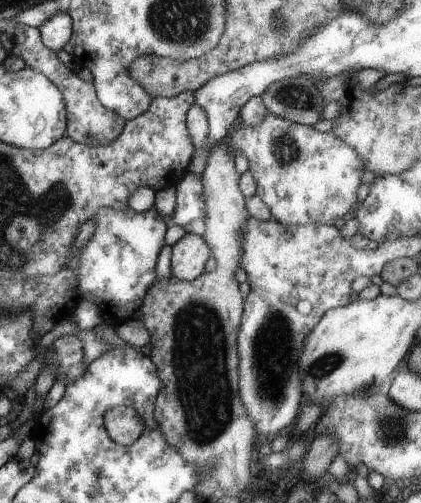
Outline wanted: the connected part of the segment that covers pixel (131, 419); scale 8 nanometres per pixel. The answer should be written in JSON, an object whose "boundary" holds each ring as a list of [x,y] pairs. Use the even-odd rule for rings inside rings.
{"boundary":[[[116,406],[105,415],[105,429],[118,444],[135,443],[146,430],[146,421],[132,408]]]}

